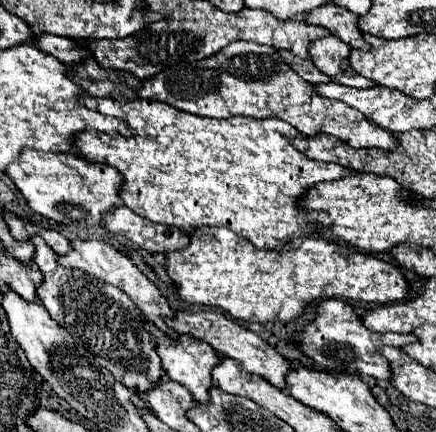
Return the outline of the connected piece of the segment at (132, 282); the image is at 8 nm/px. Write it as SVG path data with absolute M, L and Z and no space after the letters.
M74 240L74 242L70 242L70 246L72 246L72 250L68 254L58 256L58 262L62 266L84 270L86 274L90 274L94 278L100 278L100 280L104 280L104 282L108 282L112 286L118 286L122 292L126 292L132 298L132 302L142 310L142 314L146 316L148 322L156 324L156 328L160 328L162 332L168 332L168 334L172 334L176 338L176 332L172 332L164 322L164 318L172 318L174 316L174 310L168 306L168 302L160 294L160 290L136 268L136 264L128 256L124 256L114 246L110 246L106 242L100 242L100 240L88 240L88 242Z

